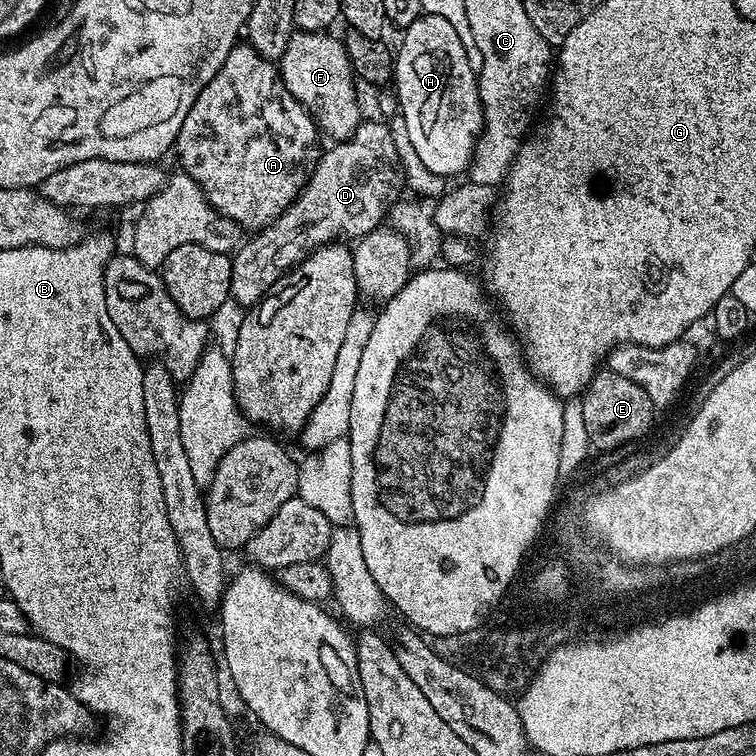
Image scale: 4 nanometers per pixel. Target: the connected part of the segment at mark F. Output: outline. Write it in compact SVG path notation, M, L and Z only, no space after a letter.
M293 31L280 55L278 67L286 90L308 109L317 129L323 135L325 132L329 141L339 142L356 133L356 127L362 122L360 104L356 101L358 77L353 72L343 39L335 40L328 32Z

